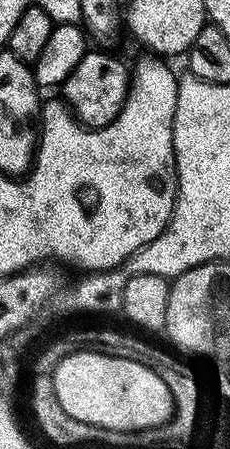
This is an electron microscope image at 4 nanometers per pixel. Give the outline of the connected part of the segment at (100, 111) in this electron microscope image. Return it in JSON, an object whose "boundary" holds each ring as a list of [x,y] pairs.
{"boundary":[[[87,50],[72,74],[68,74],[68,78],[60,85],[60,96],[82,127],[103,128],[120,114],[126,95],[130,93],[131,75],[128,64],[126,68],[125,62],[117,60],[110,50]]]}

